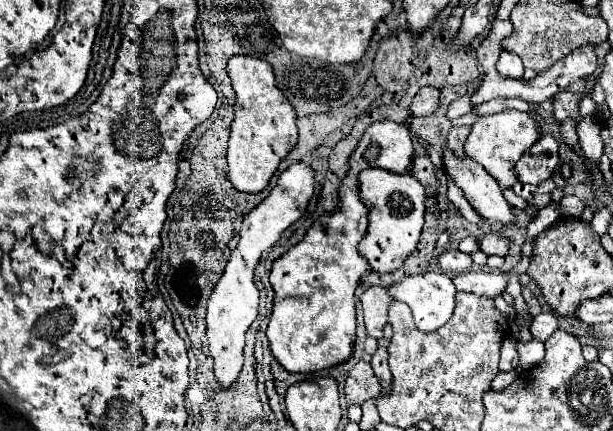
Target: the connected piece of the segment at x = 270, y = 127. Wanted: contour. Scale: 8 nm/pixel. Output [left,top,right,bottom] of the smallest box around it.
[227,55,297,193]

